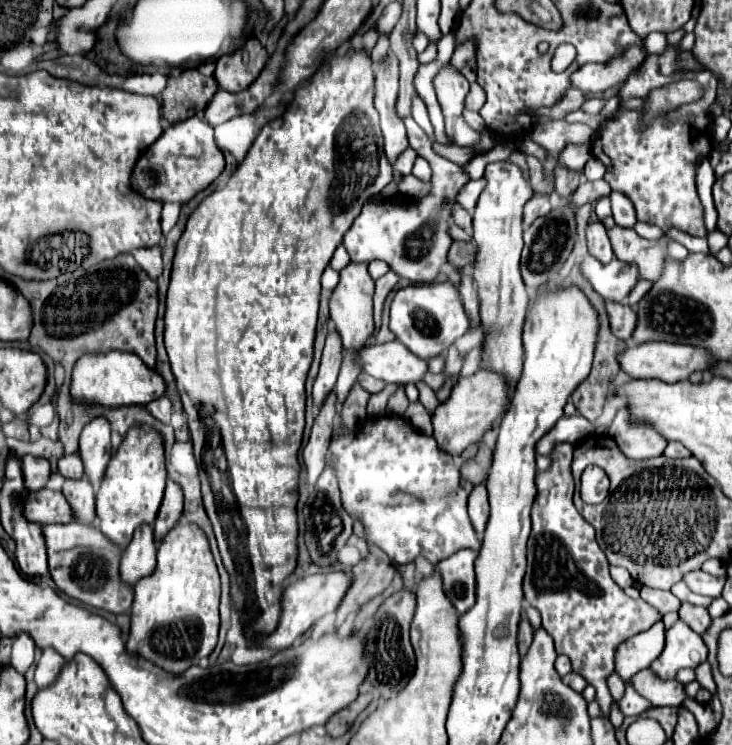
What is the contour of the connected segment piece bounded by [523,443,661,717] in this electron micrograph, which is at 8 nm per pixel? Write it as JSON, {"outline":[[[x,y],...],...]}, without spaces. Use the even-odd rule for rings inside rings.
{"outline":[[[555,443],[551,451],[551,465],[545,471],[539,471],[535,477],[537,485],[537,497],[531,509],[531,521],[533,531],[527,545],[527,573],[523,581],[525,599],[539,609],[543,627],[549,631],[549,635],[555,639],[555,651],[563,653],[571,659],[573,671],[585,677],[596,689],[596,701],[601,705],[603,717],[609,717],[609,707],[613,703],[613,697],[609,693],[607,677],[615,669],[615,649],[625,639],[649,629],[655,621],[661,619],[653,607],[649,607],[645,601],[635,601],[623,593],[623,589],[611,579],[609,575],[609,563],[605,559],[605,553],[595,541],[593,527],[579,515],[579,511],[573,505],[573,475],[571,475],[571,457],[573,457],[573,445],[571,443]]]}

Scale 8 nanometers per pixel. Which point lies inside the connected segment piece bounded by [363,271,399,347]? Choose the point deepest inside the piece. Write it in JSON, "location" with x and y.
{"location":[382,286]}

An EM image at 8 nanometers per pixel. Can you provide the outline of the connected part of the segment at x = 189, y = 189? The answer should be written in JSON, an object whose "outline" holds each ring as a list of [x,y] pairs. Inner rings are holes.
{"outline":[[[191,117],[165,129],[163,135],[143,153],[137,163],[137,173],[143,179],[133,179],[133,187],[147,199],[157,199],[163,203],[187,203],[195,197],[195,193],[215,181],[223,167],[225,157],[215,143],[213,127],[199,117]]]}

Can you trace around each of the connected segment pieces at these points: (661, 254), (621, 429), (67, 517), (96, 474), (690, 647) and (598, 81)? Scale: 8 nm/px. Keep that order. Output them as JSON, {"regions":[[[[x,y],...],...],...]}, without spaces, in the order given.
{"regions":[[[[611,227],[607,231],[615,257],[625,263],[637,263],[641,271],[641,279],[657,281],[663,273],[667,261],[667,243],[669,237],[661,237],[657,241],[641,239],[633,229]]],[[[621,407],[617,411],[609,427],[609,435],[615,439],[621,453],[631,461],[659,457],[667,447],[667,441],[661,435],[657,435],[657,431],[653,431],[649,425],[645,423],[631,425],[627,407]]],[[[43,487],[41,491],[33,491],[27,495],[25,499],[25,517],[29,521],[35,521],[35,523],[41,523],[41,525],[49,525],[49,523],[75,523],[77,517],[69,505],[69,501],[65,499],[65,495],[61,491],[51,491],[47,487]]],[[[95,417],[87,423],[79,437],[79,453],[85,463],[85,475],[93,485],[103,479],[111,459],[111,425],[105,417]]],[[[681,619],[667,631],[663,653],[651,663],[651,669],[661,679],[673,679],[675,671],[683,667],[695,669],[707,659],[707,647],[699,633],[695,633]]],[[[627,47],[621,55],[615,55],[605,63],[587,63],[579,67],[571,77],[571,85],[583,89],[585,93],[605,91],[609,87],[625,83],[625,79],[633,73],[633,69],[641,67],[641,63],[641,47]]]]}

